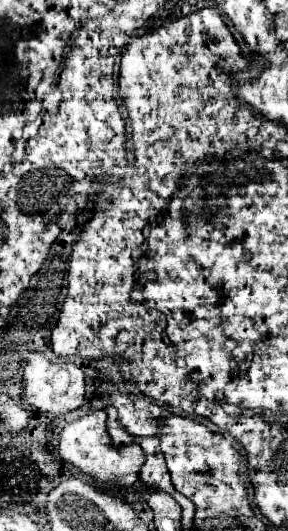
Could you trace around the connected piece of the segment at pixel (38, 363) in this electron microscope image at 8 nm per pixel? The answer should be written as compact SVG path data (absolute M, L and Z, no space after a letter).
M32 355L28 365L24 367L24 381L22 381L22 401L34 407L40 413L64 415L74 411L84 401L84 373L80 367L68 361L50 361L44 355Z

